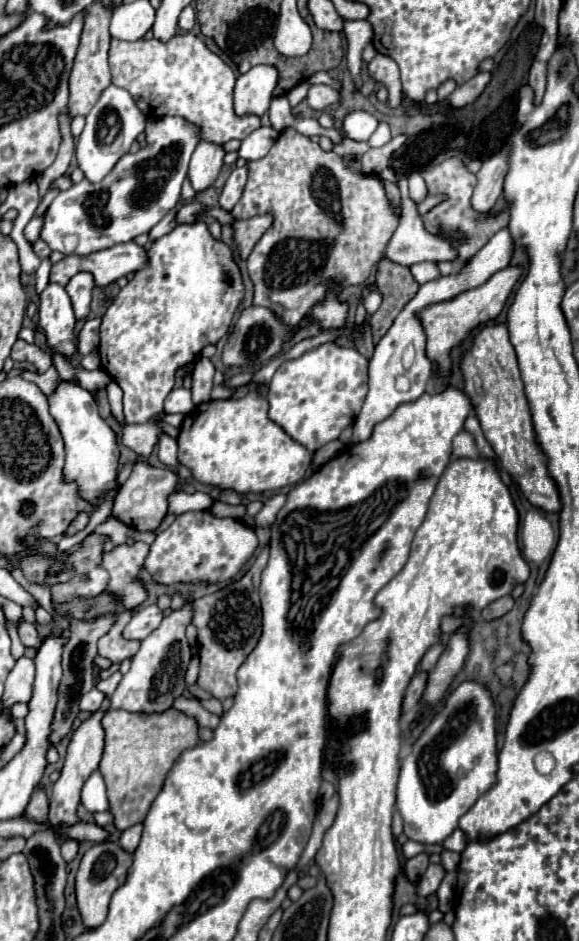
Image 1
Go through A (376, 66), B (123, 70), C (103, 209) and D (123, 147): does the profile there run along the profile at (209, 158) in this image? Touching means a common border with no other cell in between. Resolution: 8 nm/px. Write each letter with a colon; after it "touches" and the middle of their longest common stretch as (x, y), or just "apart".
A: apart
B: touches (212, 141)
C: touches (191, 157)
D: apart

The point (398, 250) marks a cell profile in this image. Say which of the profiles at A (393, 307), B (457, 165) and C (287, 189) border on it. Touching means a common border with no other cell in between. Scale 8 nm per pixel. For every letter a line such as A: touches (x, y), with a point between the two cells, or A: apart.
A: touches (395, 262)
B: touches (440, 237)
C: touches (390, 237)

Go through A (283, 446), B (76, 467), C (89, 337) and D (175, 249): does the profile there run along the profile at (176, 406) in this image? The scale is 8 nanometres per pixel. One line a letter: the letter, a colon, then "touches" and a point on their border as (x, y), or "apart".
A: touches (191, 411)
B: apart
C: apart
D: touches (163, 406)

